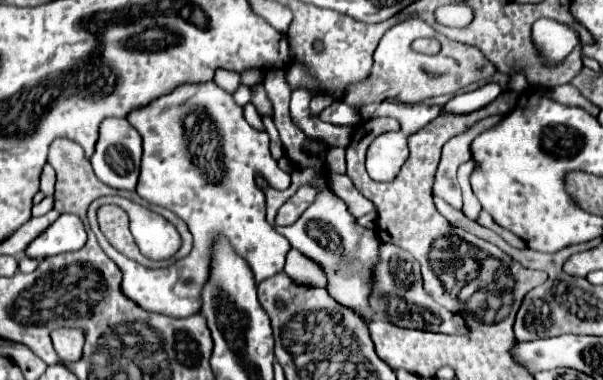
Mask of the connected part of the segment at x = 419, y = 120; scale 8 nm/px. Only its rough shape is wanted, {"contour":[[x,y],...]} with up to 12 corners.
{"contour":[[384,100],[360,110],[362,118],[392,116],[412,134],[440,114],[442,106]]}

